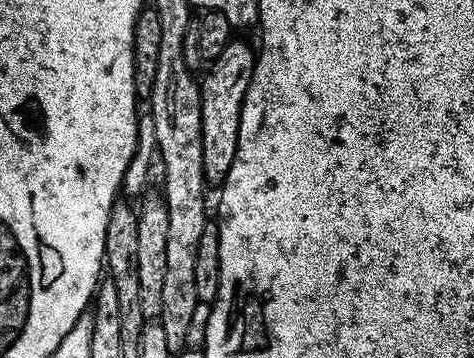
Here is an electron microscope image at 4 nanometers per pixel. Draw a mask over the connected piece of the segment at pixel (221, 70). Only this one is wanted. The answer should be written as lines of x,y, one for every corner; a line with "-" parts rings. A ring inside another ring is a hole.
231,39
228,47
216,55
216,59
209,62
206,74
201,74
200,88
200,127
202,128
202,154
204,155
204,175
211,186
221,186
225,181
228,171
232,171
232,159
236,159
238,150
238,136
240,135
240,111
248,91
248,83
252,83
252,71
254,70
255,46
250,46
246,41

